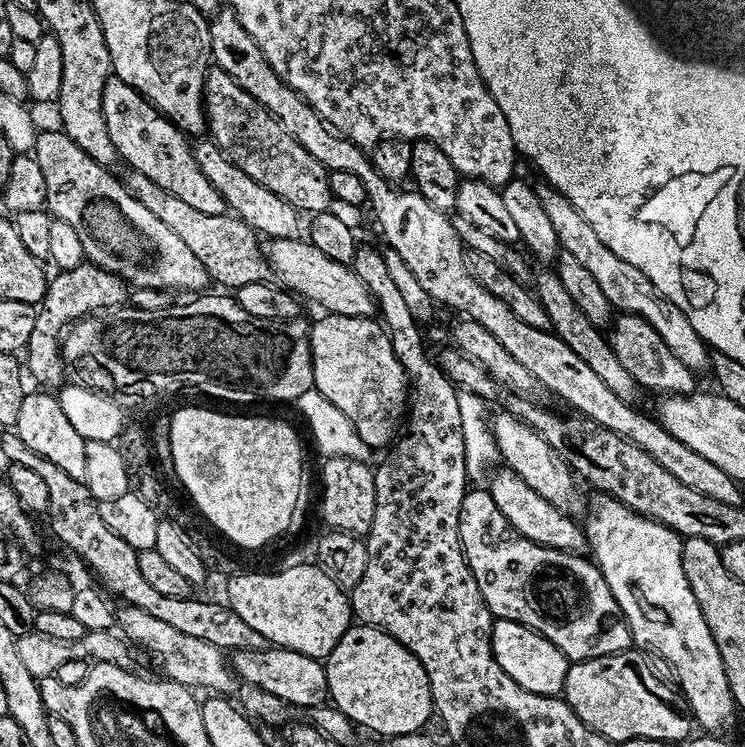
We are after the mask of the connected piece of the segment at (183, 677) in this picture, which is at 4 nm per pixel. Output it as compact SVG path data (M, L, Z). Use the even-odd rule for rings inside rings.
M124 604L116 613L116 622L119 631L125 637L129 636L136 644L141 644L148 652L153 652L160 659L160 668L167 679L173 680L175 684L182 684L185 688L199 690L199 688L209 688L207 691L212 694L232 694L241 688L240 700L238 704L241 709L253 721L264 724L284 724L289 723L289 705L282 702L274 694L266 694L266 690L251 686L242 687L242 681L235 672L229 657L223 648L214 646L210 642L202 642L202 638L194 638L191 634L182 634L182 630L174 630L174 626L162 622L152 612L147 612L141 608L136 608L133 604Z

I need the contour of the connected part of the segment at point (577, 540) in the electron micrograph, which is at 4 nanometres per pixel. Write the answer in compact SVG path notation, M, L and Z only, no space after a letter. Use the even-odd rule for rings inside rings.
M503 467L490 482L490 491L498 510L526 538L538 542L544 548L557 548L563 552L584 554L589 551L588 537L585 529L576 525L577 521L567 512L554 507L542 494L538 494L533 487L528 486L520 476L515 474L509 467Z

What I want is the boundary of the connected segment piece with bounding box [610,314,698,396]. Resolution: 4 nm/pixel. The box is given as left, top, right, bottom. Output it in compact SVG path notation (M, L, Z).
M617 315L610 332L610 341L619 362L642 389L669 396L691 396L697 391L697 373L690 371L679 360L678 354L674 354L674 350L662 342L662 334L658 334L658 330L654 330L654 326L650 326L650 322L641 316Z

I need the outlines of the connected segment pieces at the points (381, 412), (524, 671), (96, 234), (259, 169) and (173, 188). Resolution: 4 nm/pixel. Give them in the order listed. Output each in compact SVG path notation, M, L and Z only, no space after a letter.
M324 314L321 317L321 320L317 324L313 323L310 328L315 391L321 392L331 404L342 410L342 414L346 414L346 418L369 449L387 449L401 431L406 405L410 400L410 381L404 373L402 362L394 354L392 337L386 331L385 325L372 316Z
M497 619L492 625L492 653L498 666L502 666L518 686L543 696L560 696L563 693L570 661L558 646L554 646L554 642L540 632L513 620Z
M63 130L41 131L36 137L34 155L38 166L42 166L42 178L46 178L47 211L57 220L70 222L70 226L78 230L82 250L91 263L114 273L131 287L133 284L136 290L185 288L191 294L196 294L207 289L204 287L210 284L209 274L202 262L198 262L198 258L194 258L192 251L186 247L186 242L182 242L182 238L178 238L178 234L174 234L166 222L154 218L154 214L150 214L150 210L146 210L146 206L142 206L142 202L138 202L138 198L134 198L121 181L119 184L108 173L111 171L105 165L94 162L94 158L90 158L90 154L86 154L82 146L75 144Z
M209 67L208 79L204 82L204 104L207 131L234 166L246 170L254 182L266 186L266 190L274 190L278 198L290 202L290 206L301 213L329 211L334 199L329 169L324 168L322 162L298 143L234 78L230 78L226 70Z
M115 74L108 77L106 90L102 94L102 114L119 159L125 160L131 171L146 174L150 182L158 182L162 190L170 190L174 198L182 198L182 202L194 206L194 210L202 214L225 215L224 199L198 166L193 145L184 141L187 140L185 133L161 114L142 93L122 82L122 78Z

